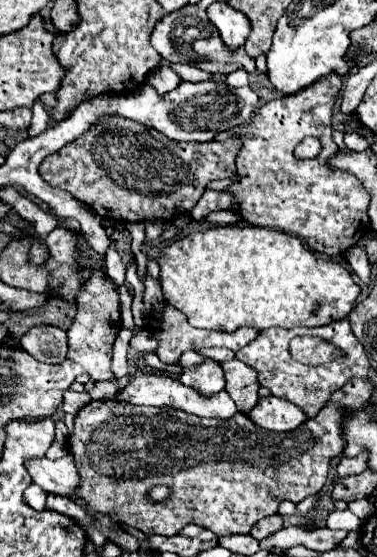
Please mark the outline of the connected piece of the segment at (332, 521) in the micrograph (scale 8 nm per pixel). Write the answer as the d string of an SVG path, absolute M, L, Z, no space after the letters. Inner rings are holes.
M349 509L345 511L333 511L329 517L327 517L327 527L329 529L339 529L339 527L349 527L349 531L357 531L361 525L361 519L351 513Z

